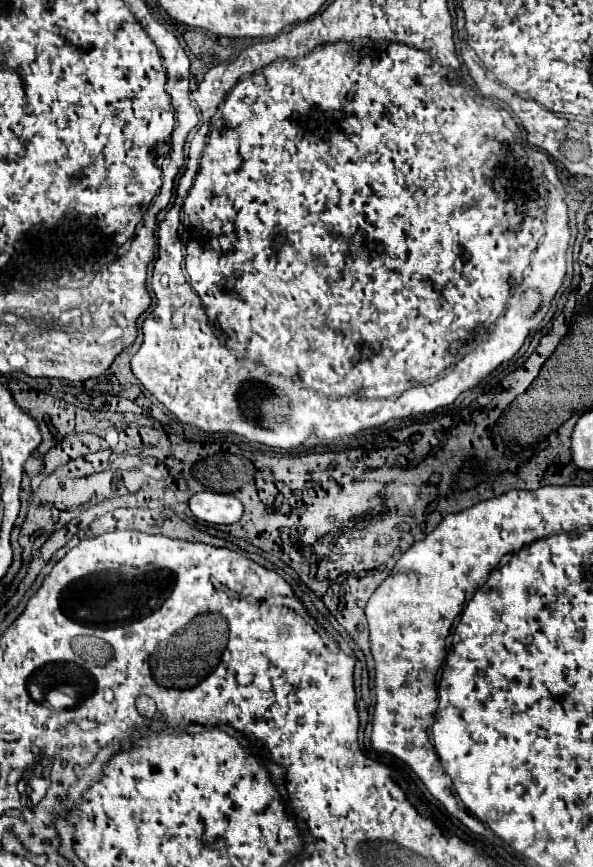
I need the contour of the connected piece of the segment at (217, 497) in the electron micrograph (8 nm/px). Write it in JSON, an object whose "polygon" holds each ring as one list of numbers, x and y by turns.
{"polygon":[[213,490,197,492,189,498,193,516,209,524,235,524,243,516,243,504,233,494,221,494]]}

